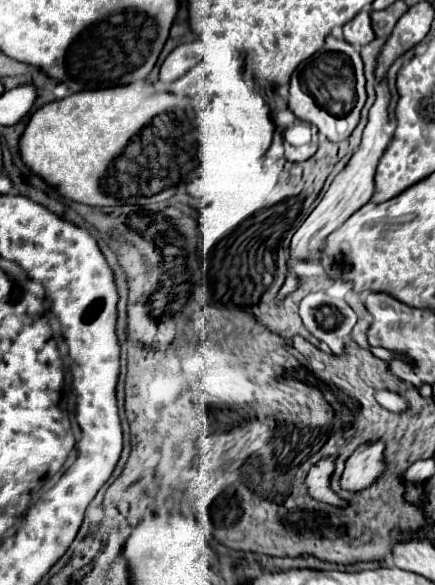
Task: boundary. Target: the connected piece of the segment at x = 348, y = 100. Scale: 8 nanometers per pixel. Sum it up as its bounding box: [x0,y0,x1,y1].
[288,34,366,142]

